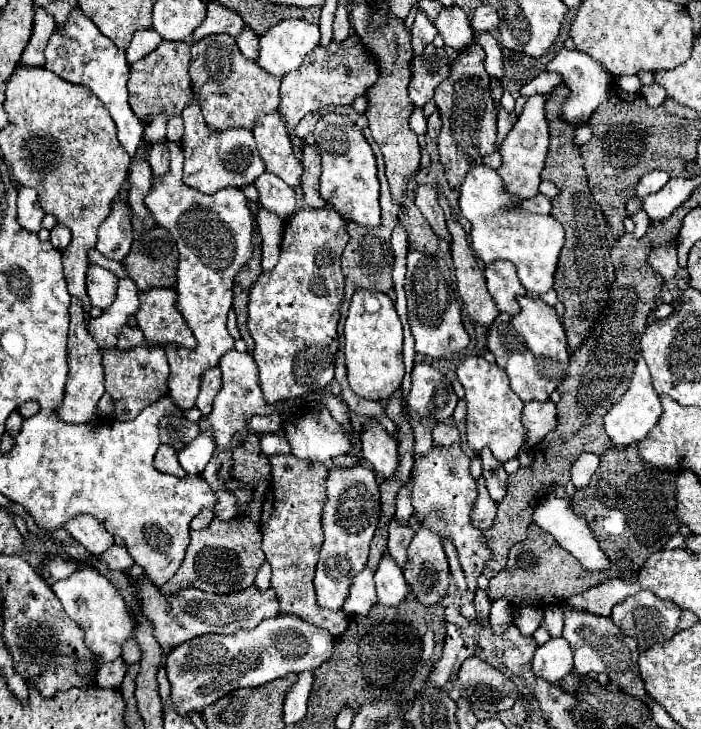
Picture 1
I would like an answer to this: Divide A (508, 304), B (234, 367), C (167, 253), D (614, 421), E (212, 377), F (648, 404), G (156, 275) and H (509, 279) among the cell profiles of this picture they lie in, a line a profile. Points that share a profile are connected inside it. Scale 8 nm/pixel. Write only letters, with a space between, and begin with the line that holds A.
A H
B
C G
D F
E

